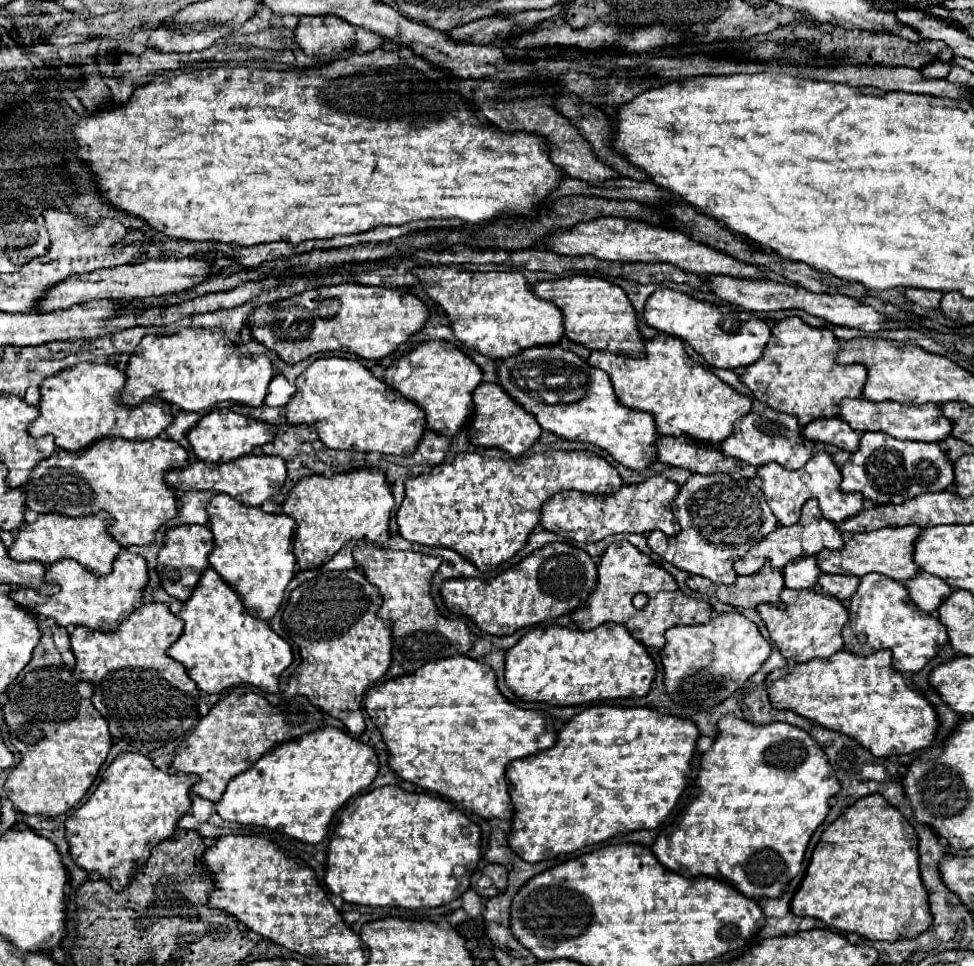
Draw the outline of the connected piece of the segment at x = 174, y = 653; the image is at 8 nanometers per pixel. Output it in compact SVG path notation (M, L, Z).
M213 568L203 572L195 592L183 604L179 618L185 622L185 630L181 638L169 646L167 656L185 666L199 690L219 694L231 686L253 684L265 692L277 692L281 672L293 662L291 646L277 636L265 620L247 614L241 596L219 578Z

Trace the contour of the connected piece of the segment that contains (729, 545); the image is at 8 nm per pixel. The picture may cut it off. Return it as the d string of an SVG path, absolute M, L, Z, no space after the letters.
M691 474L671 508L681 524L681 532L677 536L665 536L653 530L647 538L649 548L677 568L705 576L717 584L735 584L737 572L733 564L779 526L763 490L745 478L735 480L729 474Z

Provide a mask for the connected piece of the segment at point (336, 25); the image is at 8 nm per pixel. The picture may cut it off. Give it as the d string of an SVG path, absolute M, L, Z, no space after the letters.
M303 16L295 28L295 38L309 58L341 58L353 48L355 26L337 16Z

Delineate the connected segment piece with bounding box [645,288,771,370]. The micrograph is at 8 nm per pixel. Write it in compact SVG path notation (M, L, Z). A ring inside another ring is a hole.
M657 288L645 304L645 322L665 334L679 336L689 342L697 354L701 354L707 364L715 368L735 370L739 366L749 366L759 360L767 340L771 338L771 328L747 312L725 310L709 302L699 302L679 290Z

